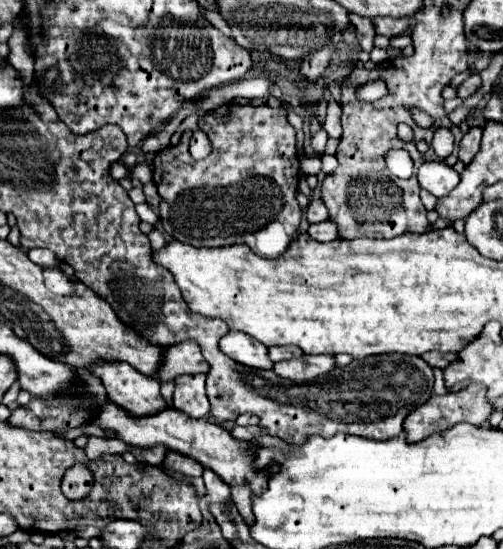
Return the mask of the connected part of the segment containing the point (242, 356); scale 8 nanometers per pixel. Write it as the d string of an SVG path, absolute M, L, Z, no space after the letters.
M228 331L220 339L220 351L226 353L236 363L254 367L254 369L272 369L272 361L268 357L268 349L258 343L254 337L240 333L240 331Z

